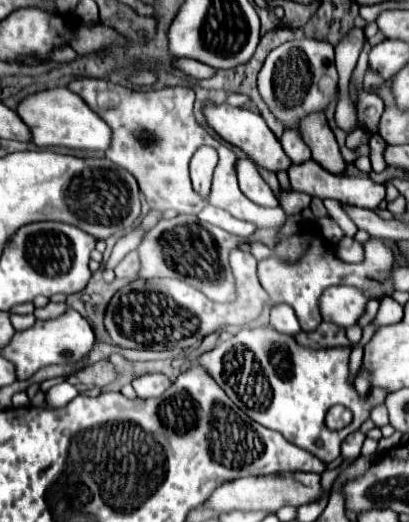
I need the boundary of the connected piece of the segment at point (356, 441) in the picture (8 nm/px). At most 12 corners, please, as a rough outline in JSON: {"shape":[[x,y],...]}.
{"shape":[[357,430],[341,445],[341,456],[356,458],[366,436]]}

